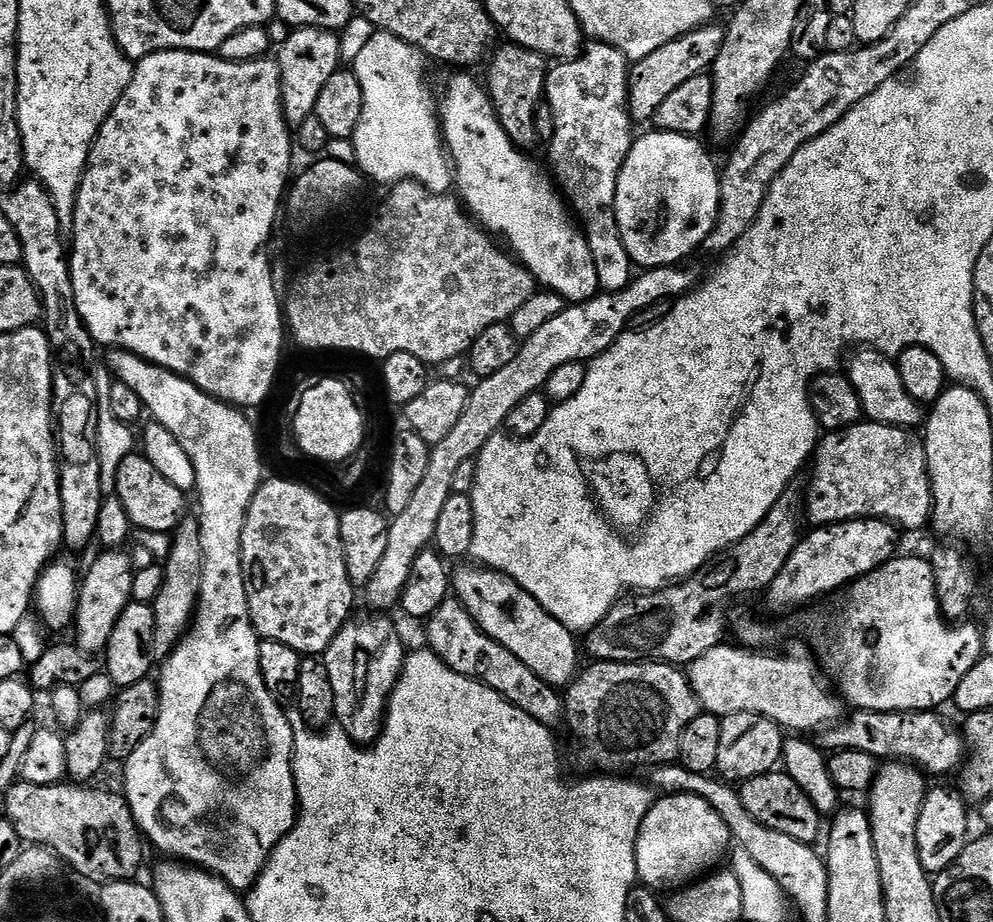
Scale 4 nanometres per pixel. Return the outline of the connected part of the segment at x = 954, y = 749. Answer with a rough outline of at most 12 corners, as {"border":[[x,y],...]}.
{"border":[[931,712],[851,713],[819,733],[829,753],[863,750],[929,777],[955,773],[959,731]]}

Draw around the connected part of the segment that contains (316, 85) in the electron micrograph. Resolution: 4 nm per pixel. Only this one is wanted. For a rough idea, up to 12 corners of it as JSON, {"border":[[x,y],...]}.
{"border":[[297,28],[279,45],[289,129],[316,115],[322,86],[342,68],[326,28]]}

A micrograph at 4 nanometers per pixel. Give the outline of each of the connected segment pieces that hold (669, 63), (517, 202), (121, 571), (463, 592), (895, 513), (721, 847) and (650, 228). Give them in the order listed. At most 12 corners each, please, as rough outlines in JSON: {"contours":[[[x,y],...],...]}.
{"contours":[[[709,22],[635,61],[628,114],[655,121],[682,82],[703,76],[722,50]],[[448,80],[442,135],[465,209],[541,289],[601,291],[549,173],[485,85]],[[104,550],[78,586],[74,643],[100,654],[133,603],[124,550]],[[493,568],[455,569],[474,622],[557,690],[581,667],[572,629]],[[861,422],[819,441],[809,525],[929,527],[923,439]],[[664,794],[636,843],[645,888],[679,890],[733,843],[700,796]],[[637,135],[616,187],[633,265],[679,265],[716,228],[718,164]]]}

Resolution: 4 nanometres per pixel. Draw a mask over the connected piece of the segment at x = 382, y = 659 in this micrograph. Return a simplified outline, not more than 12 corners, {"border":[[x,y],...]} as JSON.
{"border":[[388,614],[344,625],[322,654],[339,727],[380,737],[406,647]]}

